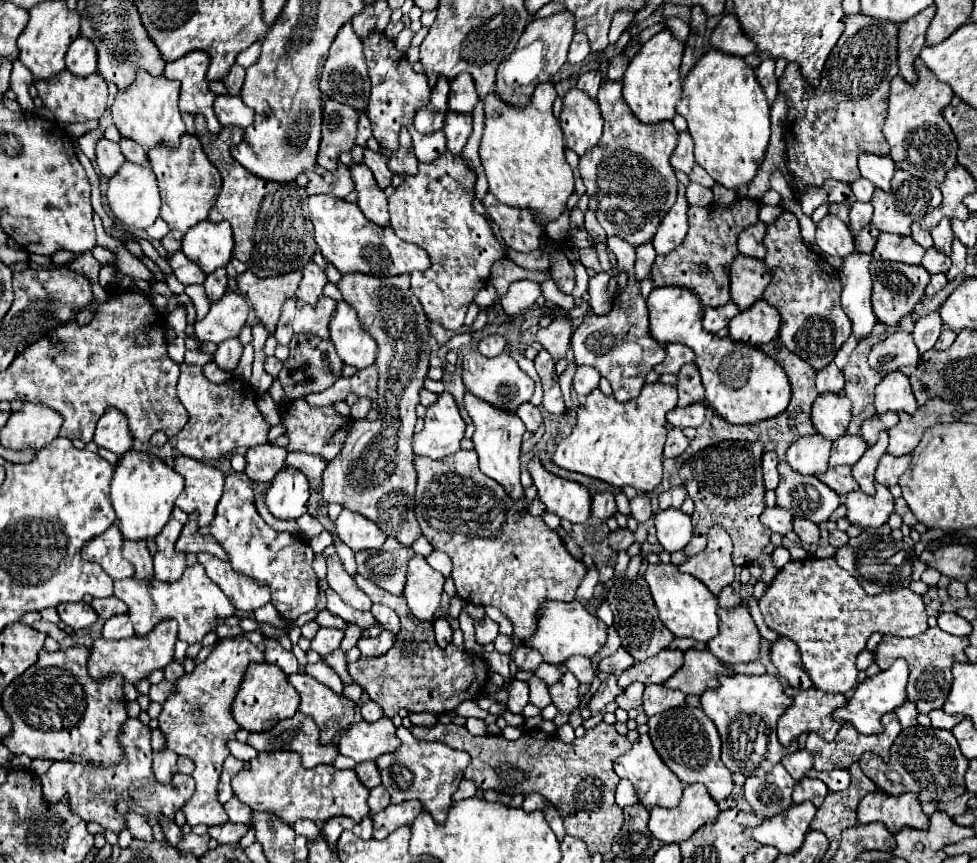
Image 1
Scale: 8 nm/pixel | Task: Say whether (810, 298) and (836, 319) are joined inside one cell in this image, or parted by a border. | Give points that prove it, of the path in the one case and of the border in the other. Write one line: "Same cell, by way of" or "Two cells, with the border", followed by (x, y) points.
Same cell, by way of (821, 311)

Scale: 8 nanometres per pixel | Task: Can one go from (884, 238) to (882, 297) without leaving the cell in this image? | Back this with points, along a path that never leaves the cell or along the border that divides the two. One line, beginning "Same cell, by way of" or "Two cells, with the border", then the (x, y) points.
Two cells, with the border (872, 259), (901, 262), (907, 265), (914, 266), (921, 265)

